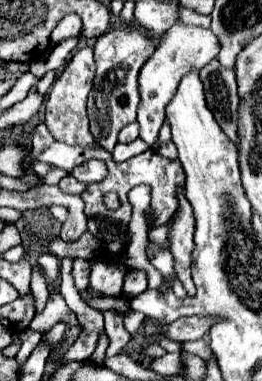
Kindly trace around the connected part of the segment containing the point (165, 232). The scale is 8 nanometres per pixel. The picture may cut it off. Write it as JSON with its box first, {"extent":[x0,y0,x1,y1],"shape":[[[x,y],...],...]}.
{"extent":[149,220,171,248],"shape":[[[169,220],[167,224],[159,226],[159,228],[149,230],[149,242],[151,242],[151,244],[159,244],[159,246],[167,248],[167,246],[169,246],[169,224],[171,224],[171,220]]]}

